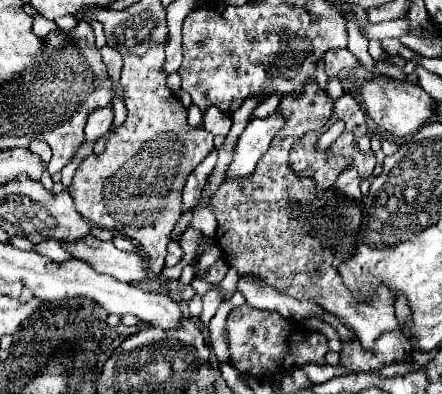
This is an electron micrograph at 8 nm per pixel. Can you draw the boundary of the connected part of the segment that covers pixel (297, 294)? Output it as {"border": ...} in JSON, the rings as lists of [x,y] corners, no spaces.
{"border":[[[314,79],[306,83],[306,91],[300,93],[300,97],[282,97],[280,107],[284,109],[286,125],[274,137],[258,169],[254,169],[250,177],[238,179],[238,185],[226,177],[210,199],[218,221],[214,241],[240,277],[250,275],[258,283],[298,301],[322,301],[324,311],[336,315],[338,321],[358,337],[362,349],[372,349],[378,335],[398,331],[400,323],[394,317],[394,299],[386,285],[376,287],[372,301],[360,303],[354,301],[350,289],[342,285],[342,277],[338,275],[338,265],[356,253],[362,203],[340,195],[334,187],[322,193],[310,177],[294,175],[288,163],[292,143],[308,129],[326,125],[332,115],[332,105],[334,101],[322,93]]]}

